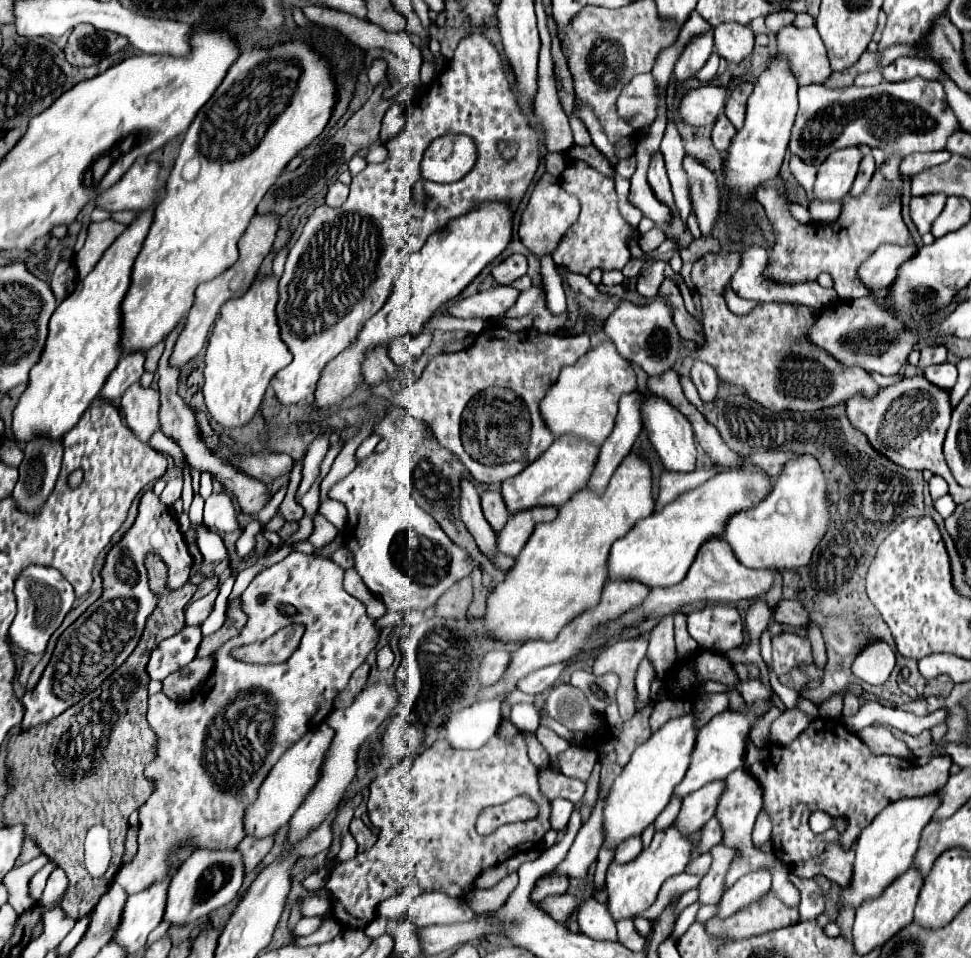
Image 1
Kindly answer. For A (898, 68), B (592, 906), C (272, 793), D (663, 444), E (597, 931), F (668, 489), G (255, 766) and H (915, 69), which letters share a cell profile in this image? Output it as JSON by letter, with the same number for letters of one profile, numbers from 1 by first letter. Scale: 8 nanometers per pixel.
{"A":1,"B":2,"C":3,"D":4,"E":2,"F":5,"G":6,"H":1}

